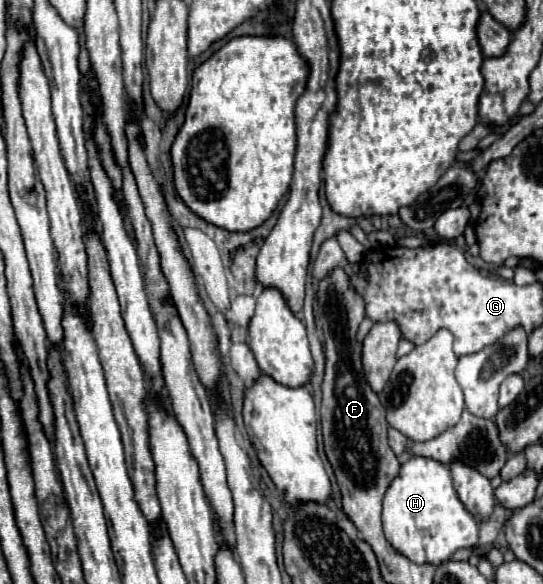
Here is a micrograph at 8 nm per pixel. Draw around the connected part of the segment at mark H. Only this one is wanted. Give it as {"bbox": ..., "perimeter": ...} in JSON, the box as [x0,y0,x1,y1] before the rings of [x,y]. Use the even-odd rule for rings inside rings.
{"bbox":[383,457,479,565],"perimeter":[[[411,457],[389,485],[383,501],[383,531],[391,547],[417,565],[439,565],[457,549],[473,547],[479,539],[477,521],[453,489],[451,471],[443,463],[425,457]]]}

